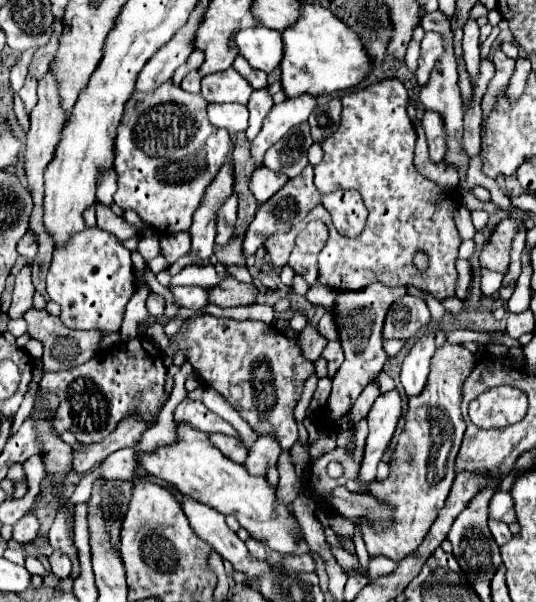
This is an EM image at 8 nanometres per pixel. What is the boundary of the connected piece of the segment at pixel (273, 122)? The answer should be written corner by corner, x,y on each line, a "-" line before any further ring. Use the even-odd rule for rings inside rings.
304,93
300,97
286,99
280,105
272,107
268,117
264,119
262,131
252,141
252,157
254,157
256,167
262,165
264,151
268,147
272,147
276,141
280,141
290,127
304,123
308,119
308,115
316,109
316,105
318,105
318,97

